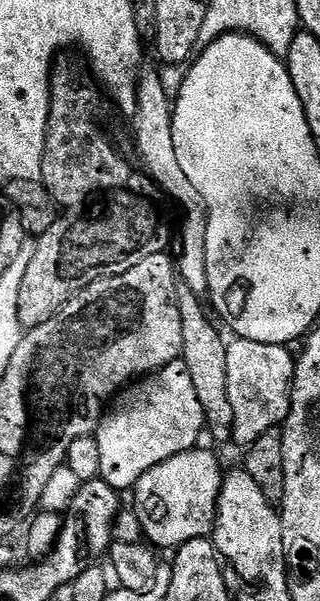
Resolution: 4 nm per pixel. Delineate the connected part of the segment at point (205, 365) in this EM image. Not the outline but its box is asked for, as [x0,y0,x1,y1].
[176,286,234,443]

